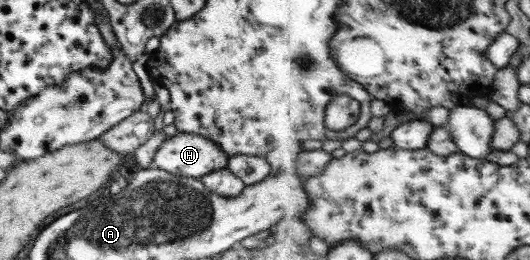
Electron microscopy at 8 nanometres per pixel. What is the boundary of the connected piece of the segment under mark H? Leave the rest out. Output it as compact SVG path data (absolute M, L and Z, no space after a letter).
M177 133L167 136L152 157L151 167L186 178L200 178L210 171L225 168L228 155L216 143L197 134Z

